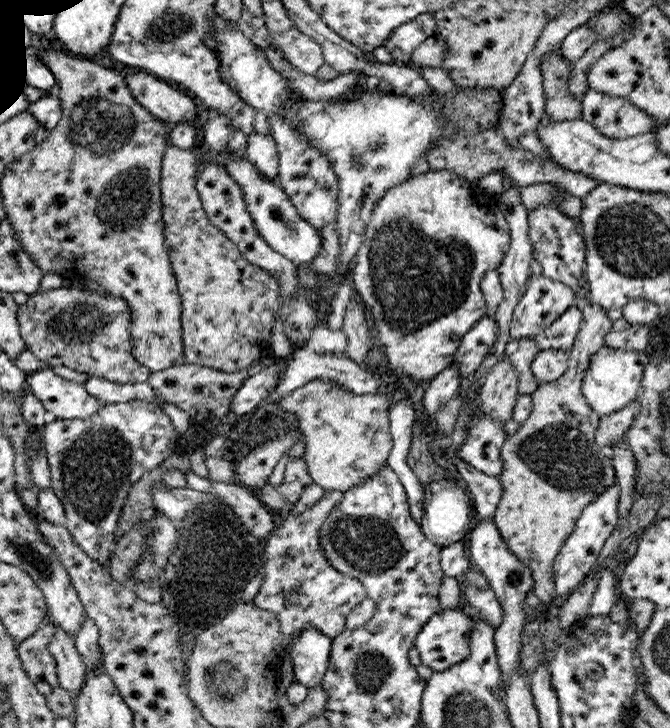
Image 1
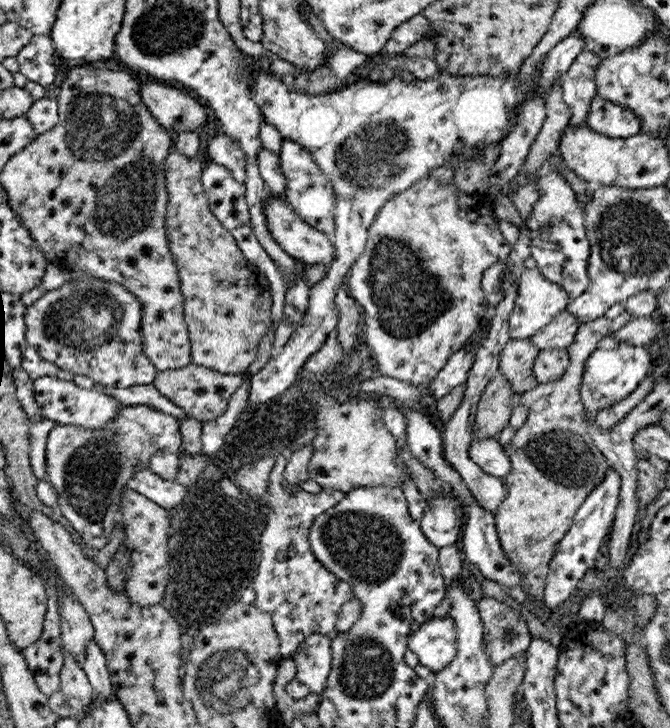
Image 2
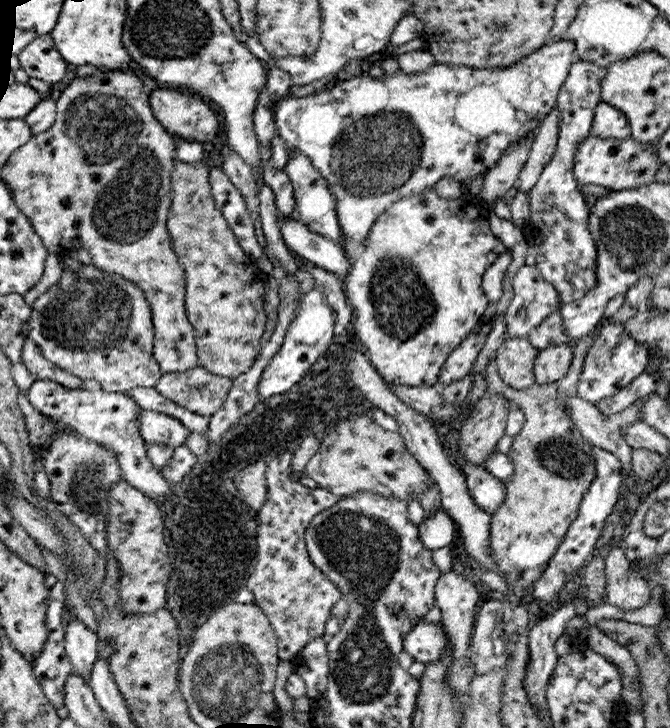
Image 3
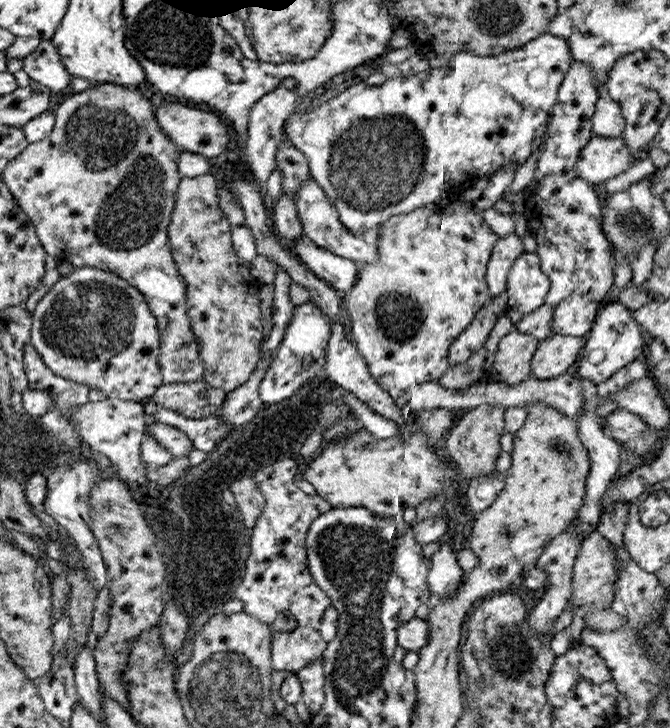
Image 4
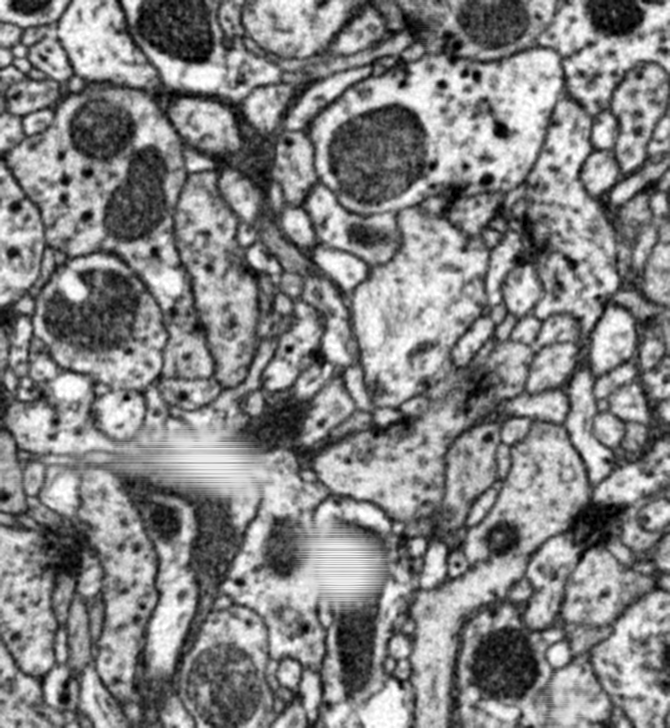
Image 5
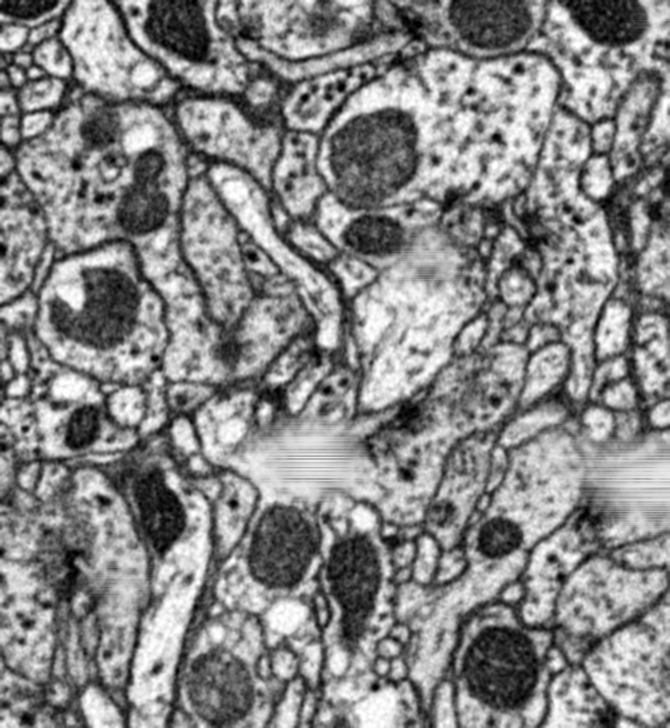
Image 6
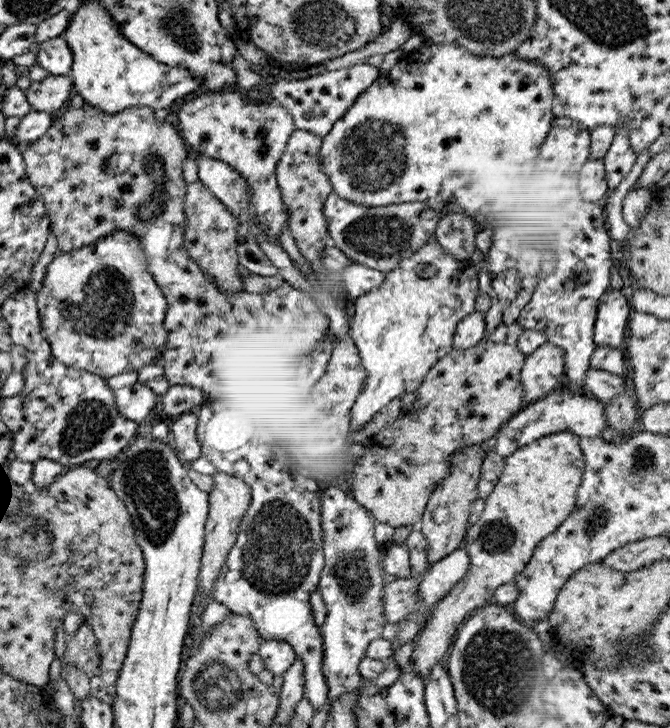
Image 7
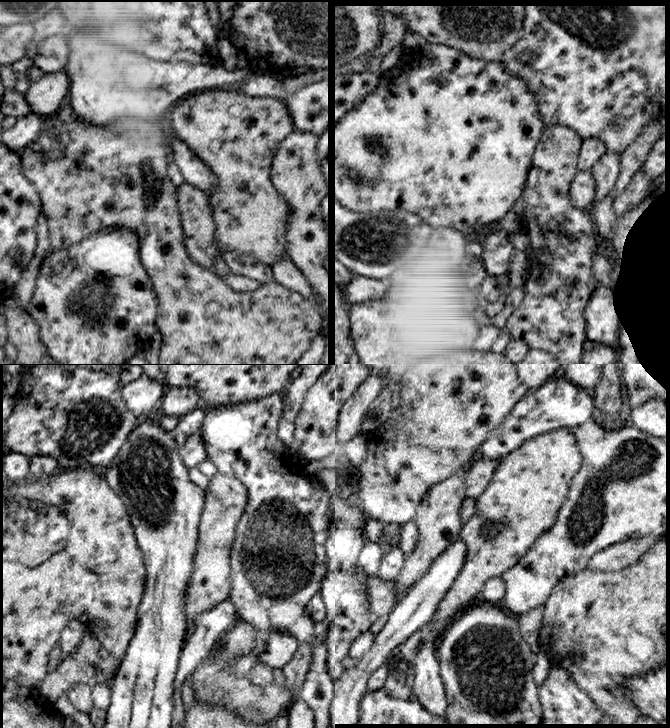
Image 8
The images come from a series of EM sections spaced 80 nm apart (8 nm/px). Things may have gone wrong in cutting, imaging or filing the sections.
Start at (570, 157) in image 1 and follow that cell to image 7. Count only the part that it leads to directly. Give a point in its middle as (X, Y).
(591, 186)

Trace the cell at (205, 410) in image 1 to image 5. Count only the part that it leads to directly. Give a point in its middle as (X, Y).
(186, 394)

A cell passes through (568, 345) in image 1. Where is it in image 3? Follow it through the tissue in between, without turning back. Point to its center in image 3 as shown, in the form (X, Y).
(549, 332)

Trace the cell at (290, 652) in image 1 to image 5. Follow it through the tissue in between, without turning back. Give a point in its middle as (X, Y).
(310, 687)

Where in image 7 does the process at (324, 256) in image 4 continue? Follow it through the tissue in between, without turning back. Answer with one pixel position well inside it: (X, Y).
(357, 280)

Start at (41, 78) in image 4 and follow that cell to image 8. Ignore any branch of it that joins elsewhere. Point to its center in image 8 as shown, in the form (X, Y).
(51, 57)

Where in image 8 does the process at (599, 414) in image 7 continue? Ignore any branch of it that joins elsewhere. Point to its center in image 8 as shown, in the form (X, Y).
(553, 405)

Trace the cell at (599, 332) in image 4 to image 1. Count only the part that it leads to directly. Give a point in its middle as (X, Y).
(613, 380)

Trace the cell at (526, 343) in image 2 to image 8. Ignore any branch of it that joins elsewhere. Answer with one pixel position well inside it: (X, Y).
(451, 399)

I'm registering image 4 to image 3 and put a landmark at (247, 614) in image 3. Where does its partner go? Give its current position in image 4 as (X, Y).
(246, 622)

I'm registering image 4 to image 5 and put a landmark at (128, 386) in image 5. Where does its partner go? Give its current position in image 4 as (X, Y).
(127, 394)

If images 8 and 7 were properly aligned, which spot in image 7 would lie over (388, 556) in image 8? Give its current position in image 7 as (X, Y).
(393, 561)

